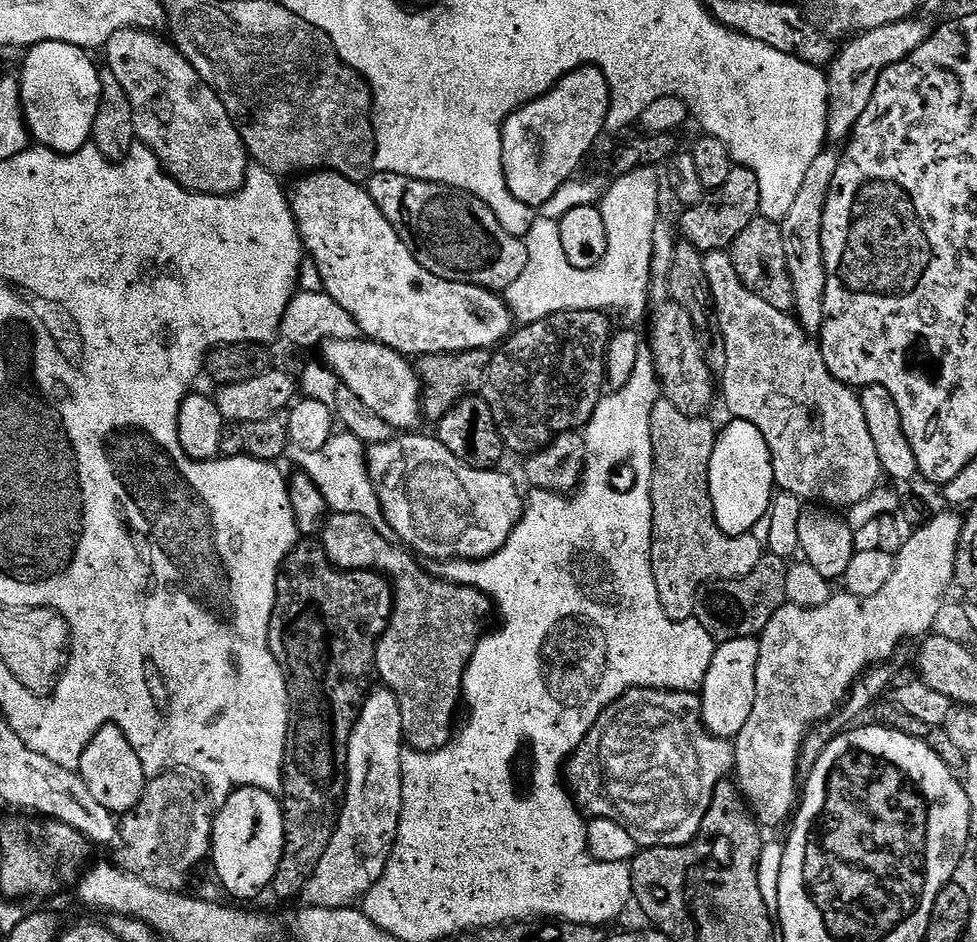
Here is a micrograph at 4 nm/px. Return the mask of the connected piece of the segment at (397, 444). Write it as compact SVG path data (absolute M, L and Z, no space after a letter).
M399 436L368 448L369 474L377 498L380 499L387 527L392 527L413 548L409 548L413 553L421 557L429 556L437 562L487 560L502 550L524 517L526 500L522 492L520 496L515 482L501 470L475 468L474 465L459 460L435 439L432 441L424 436Z

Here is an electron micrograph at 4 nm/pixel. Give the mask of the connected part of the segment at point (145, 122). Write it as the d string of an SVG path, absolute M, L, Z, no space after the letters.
M127 28L109 38L106 45L110 69L133 108L135 139L160 159L168 175L174 177L189 192L203 192L205 196L230 196L240 191L248 179L250 153L245 146L235 120L220 100L220 95L194 70L175 43L163 44L156 32Z

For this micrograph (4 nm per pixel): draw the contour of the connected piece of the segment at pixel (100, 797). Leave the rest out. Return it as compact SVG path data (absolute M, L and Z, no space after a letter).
M107 724L92 736L92 741L82 754L78 773L85 780L87 789L94 794L95 801L115 814L127 814L136 807L144 792L146 777L144 767L119 726Z

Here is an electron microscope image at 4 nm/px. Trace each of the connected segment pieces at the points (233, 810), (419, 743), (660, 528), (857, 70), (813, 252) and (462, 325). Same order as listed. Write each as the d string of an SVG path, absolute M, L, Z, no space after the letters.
M261 788L234 789L229 797L219 805L212 822L212 851L210 864L216 867L219 887L237 896L240 900L252 900L260 896L271 885L280 859L284 853L284 806L277 793L267 792Z
M388 554L384 560L382 558L380 568L394 589L394 607L392 632L375 641L374 665L384 679L381 681L398 698L407 747L417 752L437 752L448 745L454 735L452 723L456 720L456 707L461 707L462 704L464 671L468 669L472 653L480 642L480 619L487 614L490 600L476 588L454 584L435 575L432 577L430 573L423 572L415 555L407 555Z
M661 399L652 408L650 418L650 434L652 435L652 573L660 591L662 610L672 620L693 619L698 599L696 591L707 580L724 580L731 582L750 575L763 558L765 549L756 548L751 535L728 536L718 526L714 506L708 489L708 471L716 446L717 425L712 425L708 418L688 416L678 410L673 403Z
M920 18L899 20L898 23L888 23L886 26L876 27L872 31L857 35L851 39L854 41L841 52L840 56L833 59L826 74L829 99L827 141L831 145L841 145L851 137L858 119L869 108L878 78L890 66L904 61L910 53L920 48L929 34L929 28L926 28Z
M825 147L823 152L810 162L810 170L806 170L806 179L798 189L798 198L794 198L794 206L782 221L782 231L787 237L786 258L790 278L794 286L796 299L795 315L800 321L801 328L809 333L819 333L824 322L824 291L826 290L826 270L824 269L824 251L822 250L822 218L824 207L830 194L830 182L834 182L834 170L838 170L841 153L835 147Z
M316 170L311 174L304 174L293 188L290 188L290 203L292 213L296 219L296 228L300 231L300 239L307 255L317 264L318 273L321 274L324 283L324 292L330 298L338 302L354 322L360 328L361 333L367 339L375 340L378 344L386 345L390 350L401 352L409 358L421 358L426 355L438 355L440 353L470 353L477 350L495 349L503 345L514 328L514 317L505 301L497 293L489 292L486 288L479 288L473 284L455 284L453 281L439 280L434 274L430 274L414 258L414 254L406 246L406 242L400 240L400 234L395 223L387 220L387 216L378 208L374 198L369 194L364 184L355 184L350 178L346 178L337 172L327 170Z

